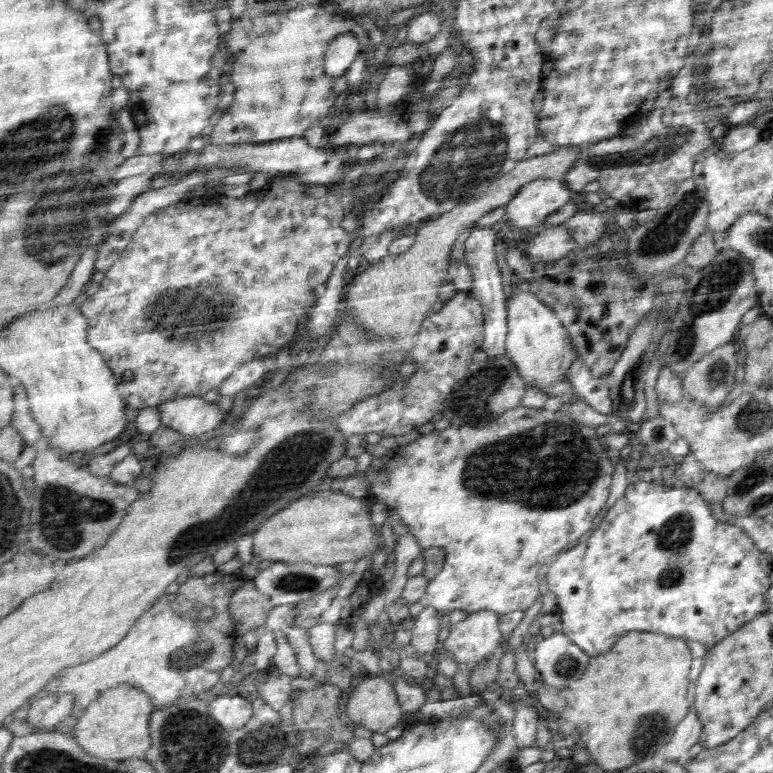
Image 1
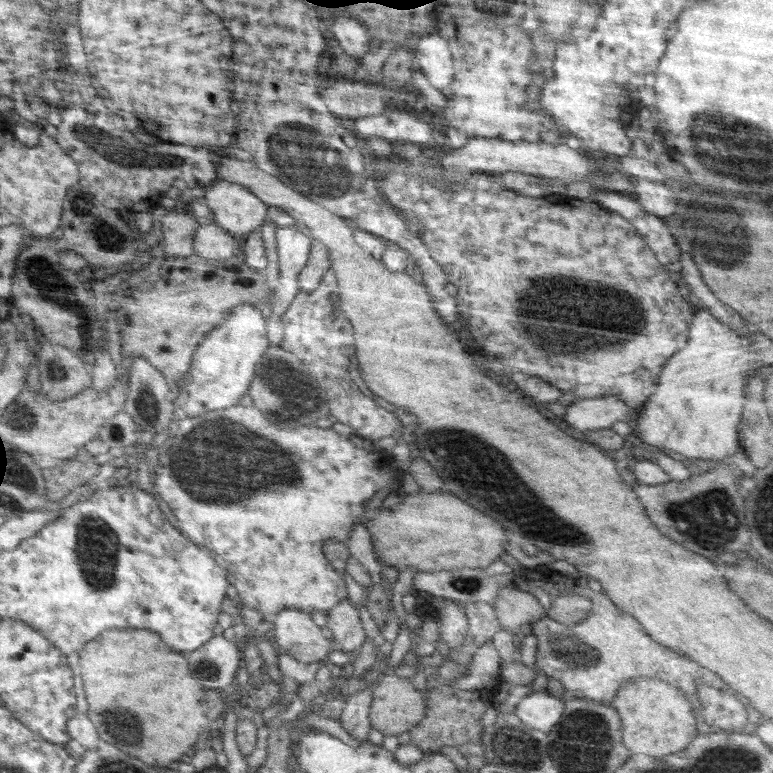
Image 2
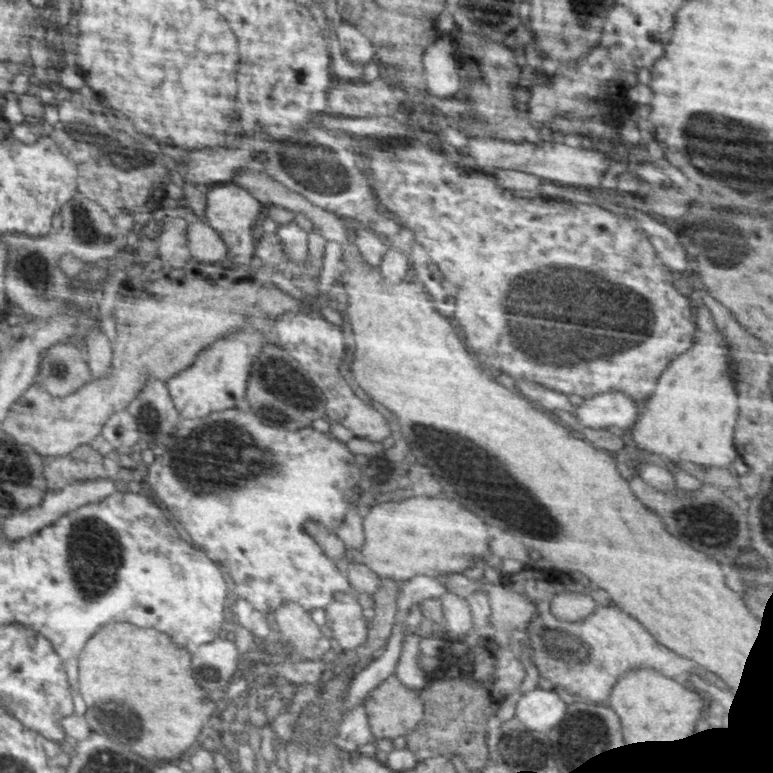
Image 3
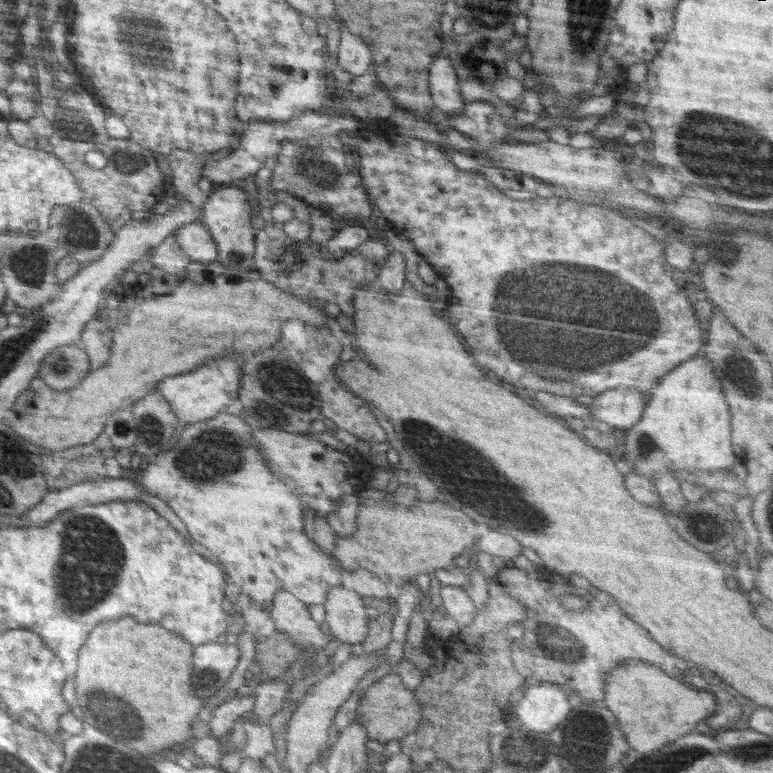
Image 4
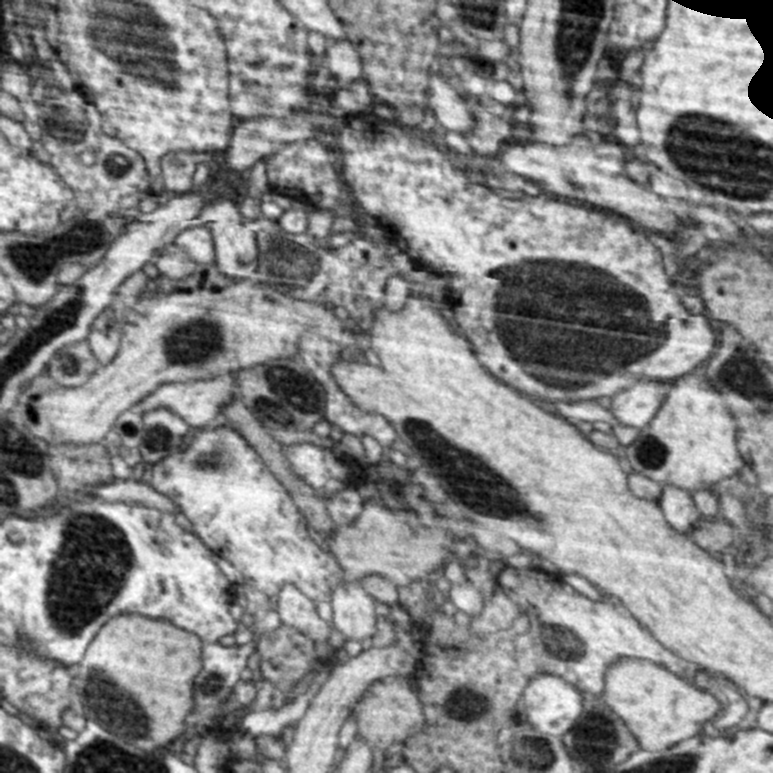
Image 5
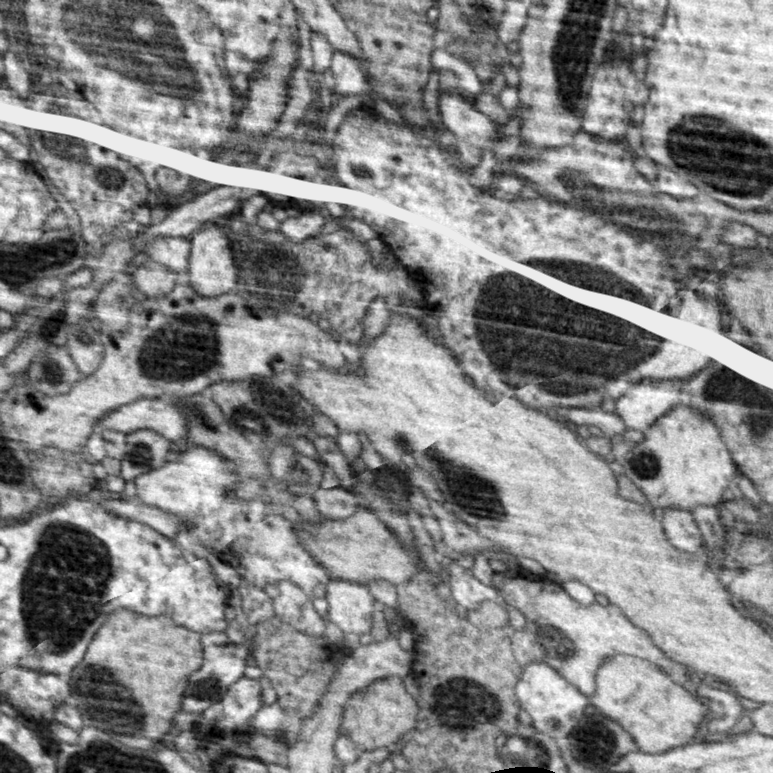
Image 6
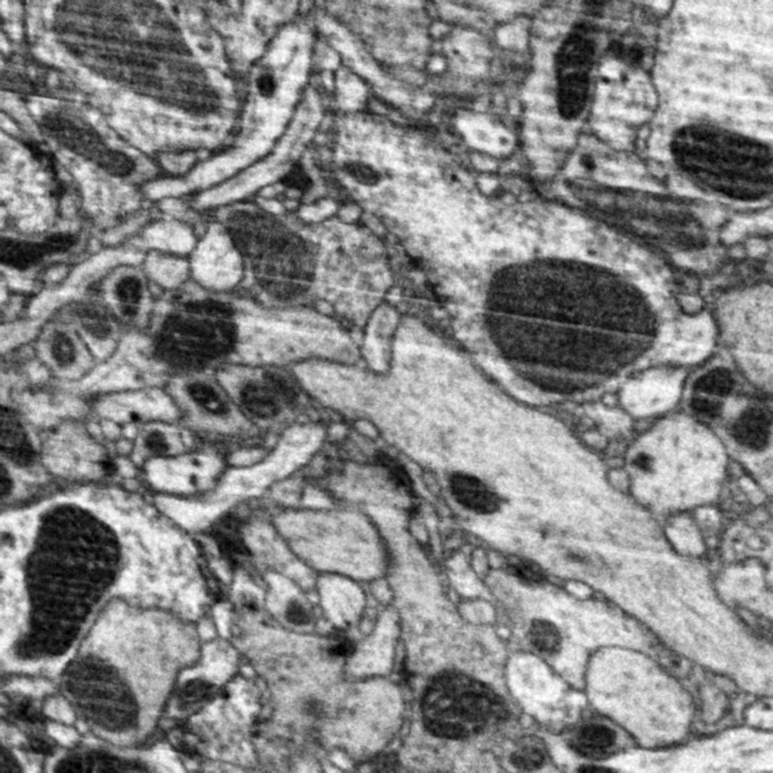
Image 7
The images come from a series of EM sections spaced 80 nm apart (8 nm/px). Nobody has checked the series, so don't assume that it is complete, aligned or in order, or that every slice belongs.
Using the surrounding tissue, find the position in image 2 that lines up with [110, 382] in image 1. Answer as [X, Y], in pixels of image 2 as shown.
[662, 382]

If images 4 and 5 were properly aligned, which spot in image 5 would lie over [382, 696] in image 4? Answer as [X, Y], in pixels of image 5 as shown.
[390, 697]

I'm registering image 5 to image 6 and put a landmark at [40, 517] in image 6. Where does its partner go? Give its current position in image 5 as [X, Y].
[59, 504]

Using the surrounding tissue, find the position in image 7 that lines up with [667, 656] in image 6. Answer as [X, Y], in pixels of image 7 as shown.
[663, 650]

